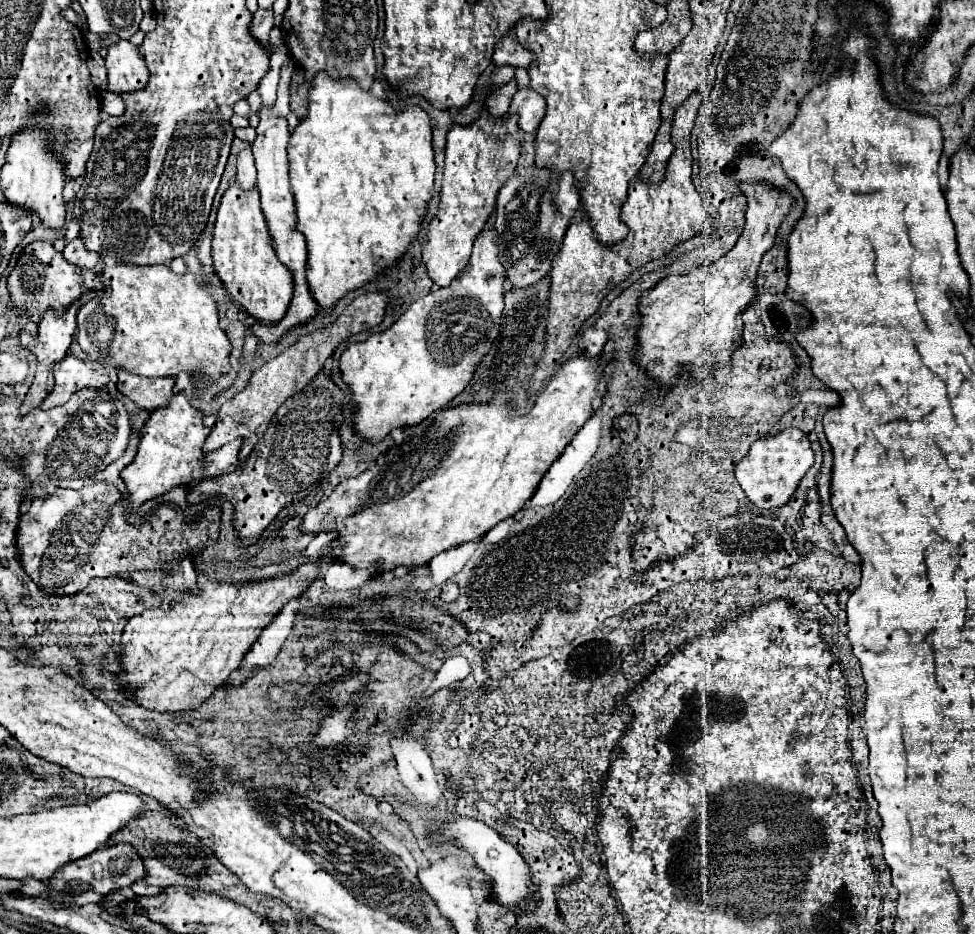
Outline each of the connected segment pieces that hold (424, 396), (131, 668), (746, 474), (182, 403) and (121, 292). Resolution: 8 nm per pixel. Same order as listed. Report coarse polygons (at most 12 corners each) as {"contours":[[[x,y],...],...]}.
{"contours":[[[488,223],[448,287],[346,347],[354,427],[382,441],[470,383],[506,269]],[[320,563],[198,591],[122,633],[142,707],[198,707]],[[790,427],[754,441],[736,479],[756,507],[790,501],[814,453]],[[184,391],[154,411],[120,473],[132,505],[226,473],[242,439],[210,429]],[[168,265],[104,267],[78,311],[94,361],[218,379],[212,287]]]}

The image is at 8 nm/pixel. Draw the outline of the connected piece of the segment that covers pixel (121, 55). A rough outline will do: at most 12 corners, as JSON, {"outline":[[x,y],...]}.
{"outline":[[128,39],[108,47],[108,89],[142,89],[148,69]]}

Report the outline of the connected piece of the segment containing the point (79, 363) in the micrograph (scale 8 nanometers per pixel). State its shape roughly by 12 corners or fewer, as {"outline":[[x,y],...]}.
{"outline":[[70,353],[54,365],[56,383],[42,409],[62,405],[84,387],[100,389],[108,377]]}

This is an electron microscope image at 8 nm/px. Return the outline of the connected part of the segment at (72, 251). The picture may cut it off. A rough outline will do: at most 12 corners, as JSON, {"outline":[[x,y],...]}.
{"outline":[[82,237],[66,243],[66,261],[94,269],[98,253],[86,249]]}

